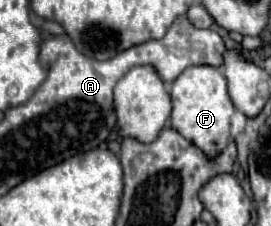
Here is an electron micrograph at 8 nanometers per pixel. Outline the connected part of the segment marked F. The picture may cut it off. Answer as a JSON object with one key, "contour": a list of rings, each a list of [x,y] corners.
{"contour":[[[190,66],[186,68],[170,86],[172,116],[170,124],[180,132],[190,144],[202,150],[210,160],[214,160],[230,142],[230,116],[236,112],[232,100],[228,98],[226,78],[220,68],[214,66]]]}

